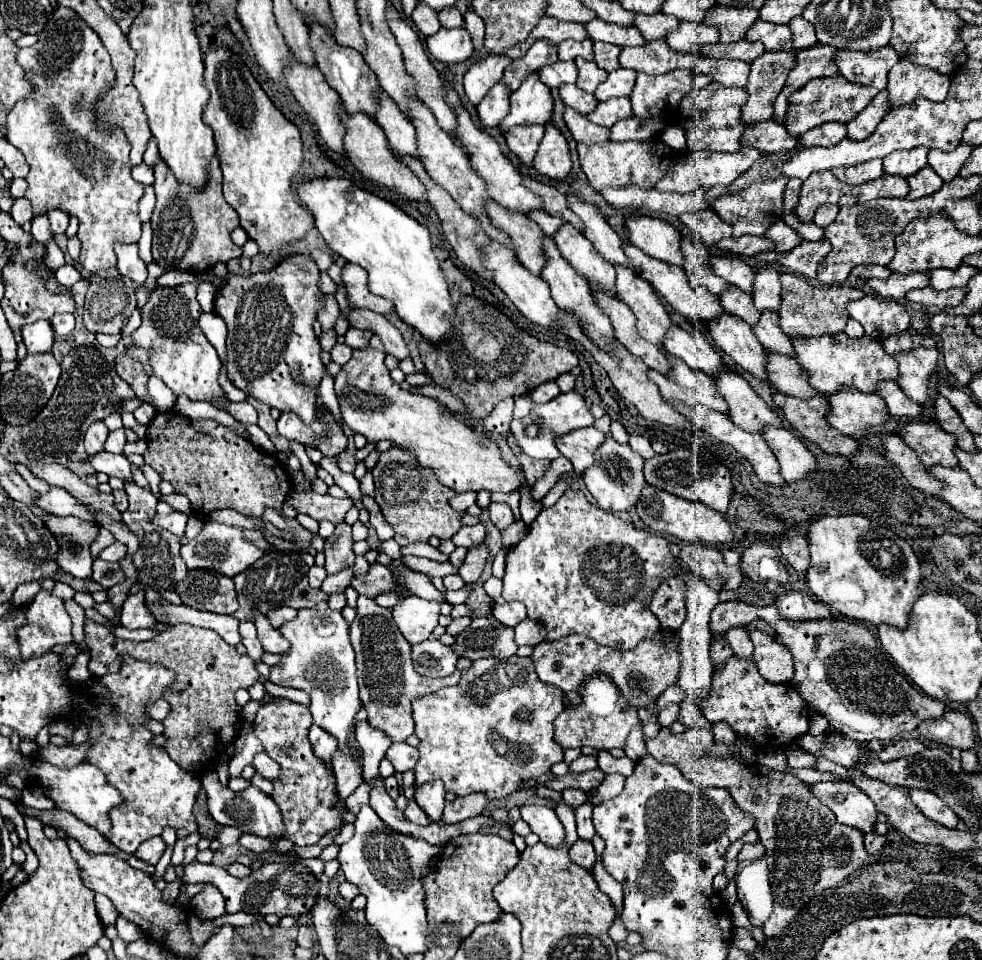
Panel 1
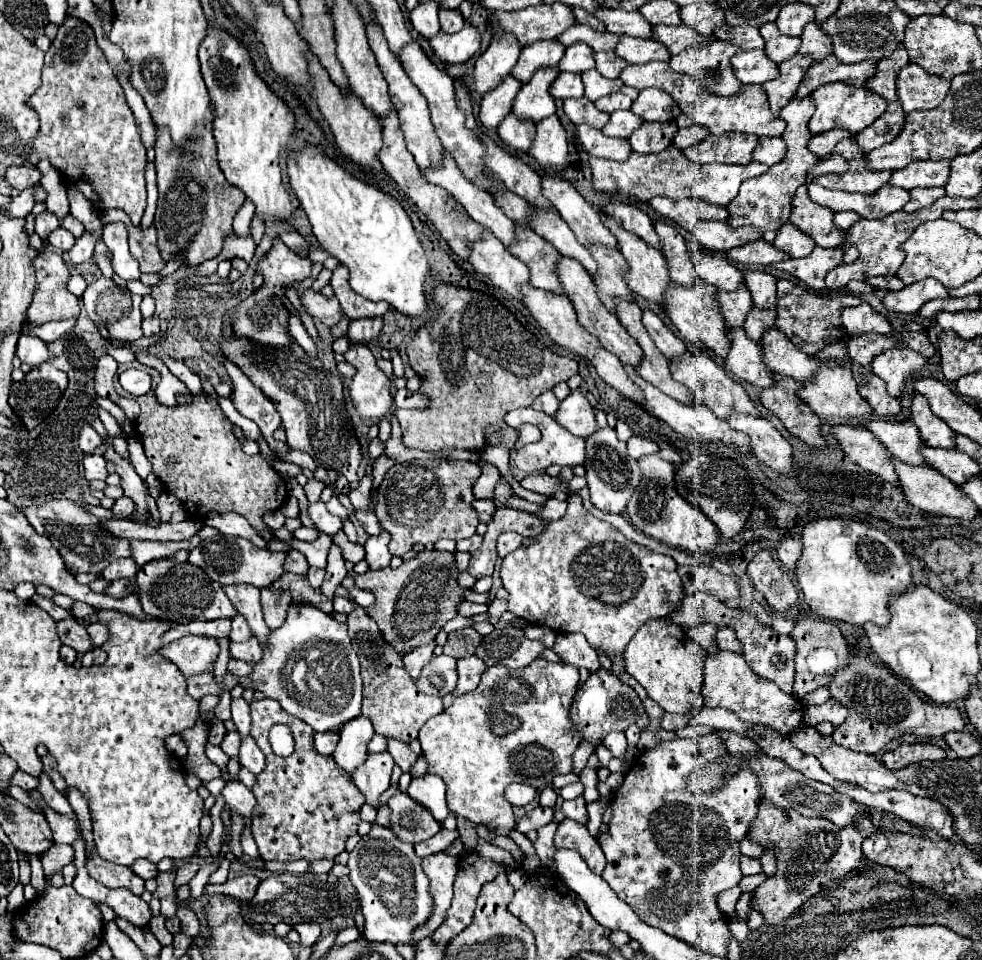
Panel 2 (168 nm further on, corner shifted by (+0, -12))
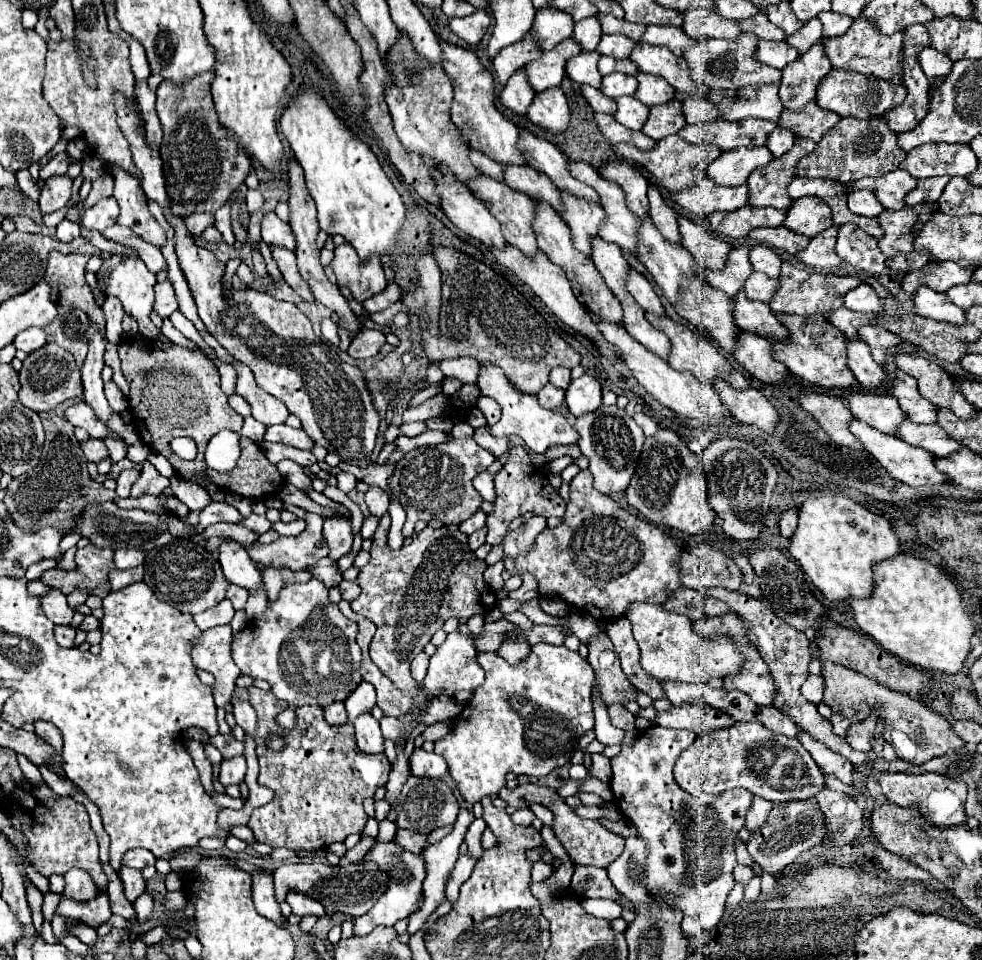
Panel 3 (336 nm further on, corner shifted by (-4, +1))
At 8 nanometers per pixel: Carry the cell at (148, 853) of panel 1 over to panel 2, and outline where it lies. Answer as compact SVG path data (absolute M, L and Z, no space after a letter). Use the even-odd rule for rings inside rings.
M137 859L137 863L131 865L131 869L141 877L141 879L155 879L157 877L157 865L149 863L147 859Z

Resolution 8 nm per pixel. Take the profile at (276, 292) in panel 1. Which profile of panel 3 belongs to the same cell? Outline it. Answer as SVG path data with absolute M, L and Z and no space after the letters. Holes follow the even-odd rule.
M267 212L263 216L261 236L267 244L281 244L289 250L295 250L295 236L291 232L291 226L287 222L279 220L279 216L275 212Z

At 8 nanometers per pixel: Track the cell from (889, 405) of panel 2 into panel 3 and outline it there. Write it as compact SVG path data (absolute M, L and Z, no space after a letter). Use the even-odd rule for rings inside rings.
M847 340L847 368L867 390L877 392L885 382L883 368L871 358L869 346L865 346L861 340Z

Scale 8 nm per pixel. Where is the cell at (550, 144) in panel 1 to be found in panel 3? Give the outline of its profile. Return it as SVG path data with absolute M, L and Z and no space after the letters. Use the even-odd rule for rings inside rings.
M557 86L539 92L533 98L527 116L533 124L539 124L545 130L551 130L555 134L563 132L569 124L569 106L563 90Z

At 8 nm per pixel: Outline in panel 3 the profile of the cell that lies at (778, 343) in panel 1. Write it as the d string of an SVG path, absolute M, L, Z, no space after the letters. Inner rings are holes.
M753 272L749 276L749 280L745 282L745 294L751 298L751 300L759 300L759 302L769 302L771 296L775 294L779 286L779 280L777 278L769 278L767 274L761 274L761 272Z

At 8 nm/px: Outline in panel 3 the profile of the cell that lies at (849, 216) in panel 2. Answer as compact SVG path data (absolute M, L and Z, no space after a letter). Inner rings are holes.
M851 190L849 192L849 210L859 216L877 216L885 208L879 204L871 190Z

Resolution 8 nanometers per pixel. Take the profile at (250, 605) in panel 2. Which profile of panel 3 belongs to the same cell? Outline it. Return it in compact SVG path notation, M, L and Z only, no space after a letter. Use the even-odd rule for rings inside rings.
M223 540L221 546L219 546L219 562L221 562L223 574L229 582L233 582L237 586L243 586L247 590L259 588L261 574L253 566L247 550L241 544L237 544L233 540L229 540L229 542Z

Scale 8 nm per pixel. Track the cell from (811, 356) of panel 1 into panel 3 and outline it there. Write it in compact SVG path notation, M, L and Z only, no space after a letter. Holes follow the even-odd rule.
M739 292L733 298L733 304L735 304L735 312L733 312L735 324L741 330L757 332L757 334L765 336L767 340L785 340L787 338L785 326L779 324L773 310L765 302L753 302L745 296L745 292Z

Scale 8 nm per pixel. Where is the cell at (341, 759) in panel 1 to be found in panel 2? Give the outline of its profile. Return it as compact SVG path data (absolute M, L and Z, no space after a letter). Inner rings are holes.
M363 715L353 719L353 723L347 723L347 727L339 731L341 739L333 753L333 759L345 773L351 775L361 763L365 763L367 743L371 741L373 733L375 731L373 731L369 719L365 719Z

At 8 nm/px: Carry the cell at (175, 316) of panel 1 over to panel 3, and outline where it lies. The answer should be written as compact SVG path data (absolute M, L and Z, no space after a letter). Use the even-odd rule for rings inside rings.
M163 280L163 282L157 282L155 284L155 312L159 316L169 316L173 314L175 310L179 308L177 304L177 296L175 296L175 290L173 290L173 284L169 280Z

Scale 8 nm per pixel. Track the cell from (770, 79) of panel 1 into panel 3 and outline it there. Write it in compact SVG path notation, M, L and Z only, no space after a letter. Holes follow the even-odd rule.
M817 18L805 22L791 38L787 38L787 44L793 48L799 48L801 54L805 54L813 44L817 44L821 40L821 22Z

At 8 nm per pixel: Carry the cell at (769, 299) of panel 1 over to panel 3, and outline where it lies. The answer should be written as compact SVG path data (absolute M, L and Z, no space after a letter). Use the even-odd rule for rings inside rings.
M751 246L749 250L749 262L753 266L753 270L757 272L765 272L771 278L779 278L779 268L781 268L781 258L777 256L777 252L769 246Z

